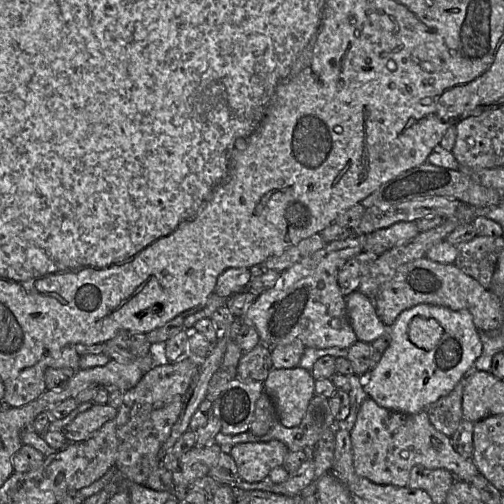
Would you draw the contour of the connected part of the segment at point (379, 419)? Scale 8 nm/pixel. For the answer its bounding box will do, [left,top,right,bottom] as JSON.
[350,398,479,487]

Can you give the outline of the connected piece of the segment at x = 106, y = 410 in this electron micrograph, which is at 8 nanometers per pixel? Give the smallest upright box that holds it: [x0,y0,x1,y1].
[61,403,117,442]

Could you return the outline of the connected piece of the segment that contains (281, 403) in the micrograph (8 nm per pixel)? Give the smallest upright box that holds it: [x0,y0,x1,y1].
[263,367,315,427]

